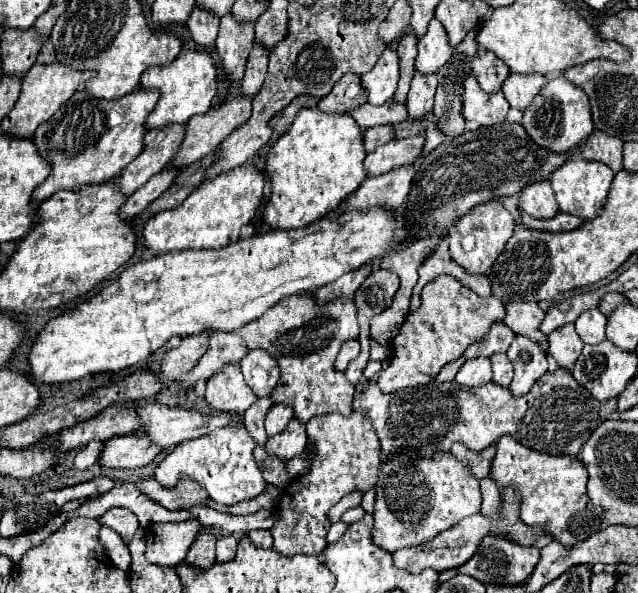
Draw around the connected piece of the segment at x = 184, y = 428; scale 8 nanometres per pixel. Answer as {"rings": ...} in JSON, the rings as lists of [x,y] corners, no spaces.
{"rings":[[[143,404],[137,408],[141,422],[143,422],[143,430],[141,434],[149,436],[155,444],[159,444],[161,448],[175,448],[177,444],[185,442],[185,440],[193,440],[199,436],[205,436],[217,428],[227,428],[227,426],[243,426],[243,420],[239,414],[227,414],[227,412],[211,412],[211,414],[199,414],[199,412],[191,412],[187,408],[171,408],[171,406],[163,406],[163,404]]]}

